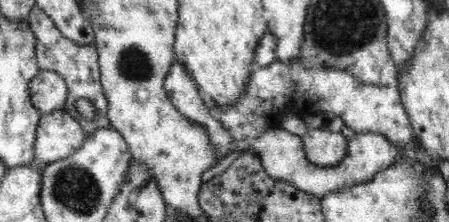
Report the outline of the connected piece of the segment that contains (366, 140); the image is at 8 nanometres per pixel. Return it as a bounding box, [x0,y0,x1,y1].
[250,126,397,199]

